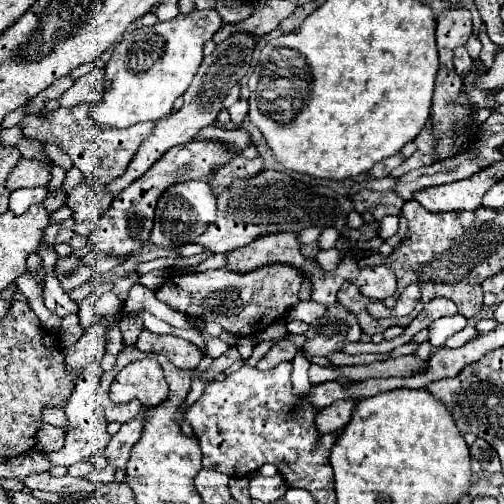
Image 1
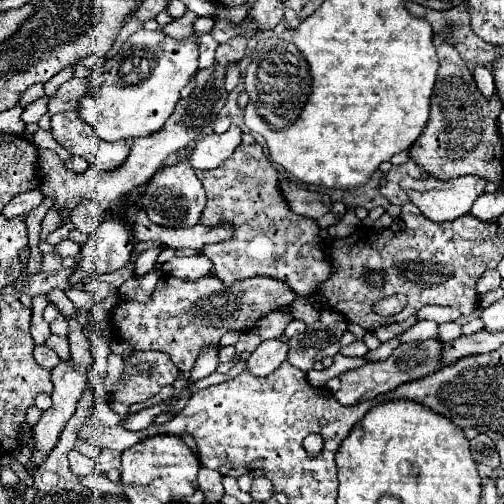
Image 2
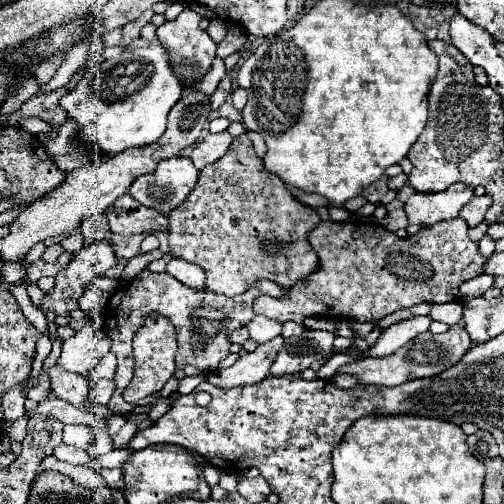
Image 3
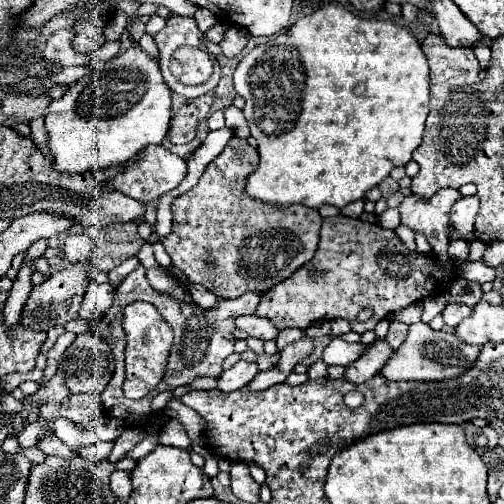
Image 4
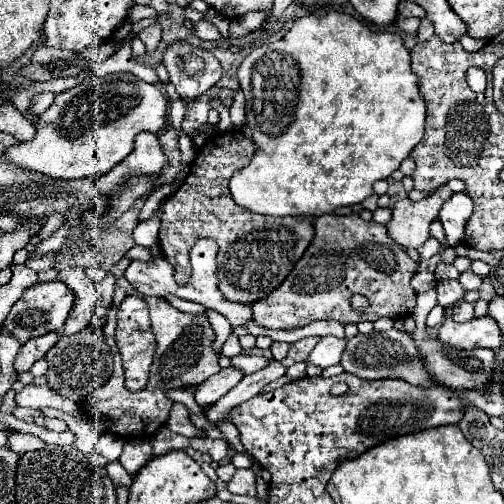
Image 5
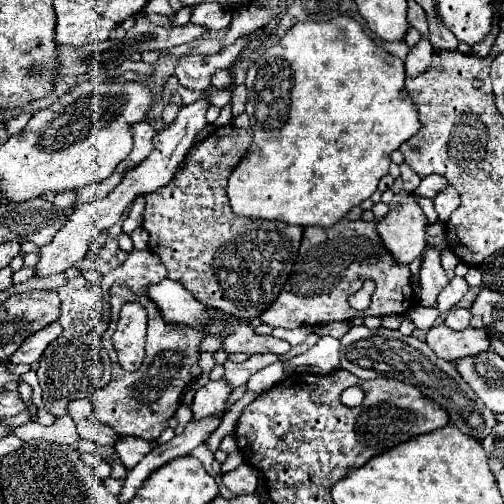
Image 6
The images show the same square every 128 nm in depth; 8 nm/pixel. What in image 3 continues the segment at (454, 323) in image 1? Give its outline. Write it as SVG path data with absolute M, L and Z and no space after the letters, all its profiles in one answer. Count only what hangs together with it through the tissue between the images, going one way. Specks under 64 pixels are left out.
M416 316L416 318L404 320L404 322L398 322L394 326L386 328L380 334L378 342L370 348L368 356L388 356L388 354L394 354L408 340L416 338L420 332L426 332L428 326L430 326L430 322L432 320L428 316Z

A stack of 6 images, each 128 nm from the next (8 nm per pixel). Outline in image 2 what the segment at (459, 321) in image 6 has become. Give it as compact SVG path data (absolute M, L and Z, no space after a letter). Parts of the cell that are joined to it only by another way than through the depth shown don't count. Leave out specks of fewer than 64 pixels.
M428 306L428 308L422 308L416 314L418 320L434 320L438 324L442 324L442 322L456 322L460 316L462 316L460 310L452 308L452 306Z

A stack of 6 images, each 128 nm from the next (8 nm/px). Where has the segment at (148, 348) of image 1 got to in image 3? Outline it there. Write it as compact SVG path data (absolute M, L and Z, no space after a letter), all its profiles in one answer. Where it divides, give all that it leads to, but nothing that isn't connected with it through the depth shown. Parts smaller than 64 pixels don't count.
M144 270L136 280L132 280L128 286L116 290L111 295L107 310L106 318L108 318L108 336L112 340L112 352L117 358L117 368L115 380L118 388L108 404L110 410L114 412L132 412L132 404L126 404L120 392L120 383L130 381L134 374L134 357L132 354L132 339L134 334L138 332L142 320L149 314L160 314L164 318L168 318L176 330L176 342L178 342L178 352L176 352L176 366L184 368L184 366L196 366L202 372L212 372L218 368L218 364L229 355L231 342L228 334L234 328L246 326L248 320L254 318L254 310L252 310L252 302L262 296L274 296L280 298L284 296L284 288L280 288L278 284L270 282L270 280L260 280L256 284L250 284L250 288L234 298L228 296L220 296L214 292L208 292L208 288L188 288L186 284L178 282L174 276L170 276L168 272L160 272L160 274L152 274L148 270Z

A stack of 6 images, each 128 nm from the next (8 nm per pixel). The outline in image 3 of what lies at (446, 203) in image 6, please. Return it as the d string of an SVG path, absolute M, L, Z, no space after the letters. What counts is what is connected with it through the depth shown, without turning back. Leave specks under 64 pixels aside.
M474 196L460 212L460 216L470 224L470 226L478 226L480 222L484 222L484 216L488 212L488 204L492 204L492 200L488 200L488 196Z

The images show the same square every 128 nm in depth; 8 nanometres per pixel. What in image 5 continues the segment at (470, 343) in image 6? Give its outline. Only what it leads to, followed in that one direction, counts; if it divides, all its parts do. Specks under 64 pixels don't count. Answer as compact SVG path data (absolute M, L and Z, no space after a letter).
M486 314L482 318L472 318L464 324L458 324L450 318L440 326L438 338L442 344L472 350L472 348L500 348L502 332L496 322Z

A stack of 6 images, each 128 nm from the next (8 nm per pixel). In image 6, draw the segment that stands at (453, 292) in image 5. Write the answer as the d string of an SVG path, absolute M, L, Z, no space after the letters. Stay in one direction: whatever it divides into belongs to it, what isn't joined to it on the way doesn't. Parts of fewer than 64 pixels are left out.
M428 248L422 256L420 268L420 288L418 288L418 302L422 306L436 306L438 294L450 282L442 264L440 264L440 250Z

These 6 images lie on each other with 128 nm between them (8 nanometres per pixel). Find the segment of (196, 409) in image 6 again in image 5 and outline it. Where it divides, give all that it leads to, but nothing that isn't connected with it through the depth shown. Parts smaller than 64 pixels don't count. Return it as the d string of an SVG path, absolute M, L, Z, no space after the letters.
M224 368L224 370L220 370L216 376L208 378L204 384L200 384L196 388L196 402L198 402L198 406L206 408L212 402L220 400L242 378L244 378L244 374L240 370L236 370L236 368Z

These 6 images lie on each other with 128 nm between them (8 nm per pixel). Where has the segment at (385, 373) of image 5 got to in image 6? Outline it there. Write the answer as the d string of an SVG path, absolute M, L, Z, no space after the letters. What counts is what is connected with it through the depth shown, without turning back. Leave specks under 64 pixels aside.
M352 326L350 332L340 340L340 344L340 368L352 372L360 380L374 380L384 376L416 386L422 394L448 408L450 422L476 440L486 438L496 426L494 412L488 412L488 408L480 404L480 398L472 392L472 388L468 388L456 368L450 362L440 360L426 342L414 336L404 336L400 334L400 330L368 330L366 326Z

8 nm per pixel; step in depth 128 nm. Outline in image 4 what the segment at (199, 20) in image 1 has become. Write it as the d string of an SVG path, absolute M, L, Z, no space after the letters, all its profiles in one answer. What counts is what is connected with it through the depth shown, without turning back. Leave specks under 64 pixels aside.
M134 46L134 48L128 48L126 52L120 52L114 60L106 62L106 68L96 68L96 72L92 72L90 76L84 76L80 78L76 84L70 86L70 90L58 98L58 100L52 100L50 108L48 108L48 114L46 114L46 128L48 128L48 148L54 156L54 166L58 172L68 172L68 174L84 174L84 172L90 172L90 170L100 170L100 168L108 168L108 166L120 166L132 158L136 158L142 148L146 148L148 144L160 144L168 132L168 122L172 118L172 90L168 88L168 84L164 82L162 74L160 74L160 68L158 68L158 62L148 54L144 52L140 46Z

